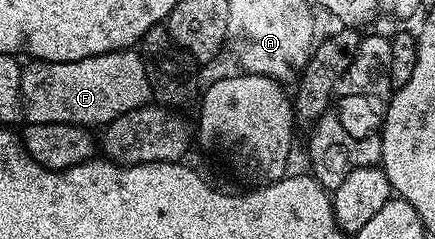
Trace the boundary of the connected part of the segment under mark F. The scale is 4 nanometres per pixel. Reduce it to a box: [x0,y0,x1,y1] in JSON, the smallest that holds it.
[22,49,151,127]

